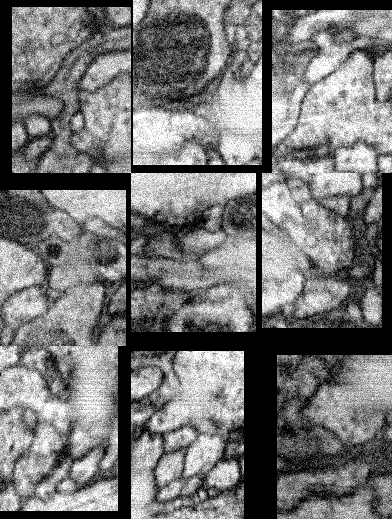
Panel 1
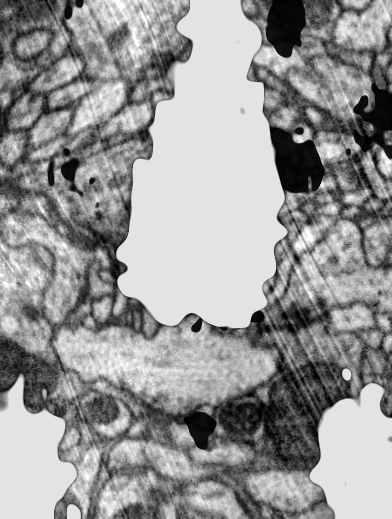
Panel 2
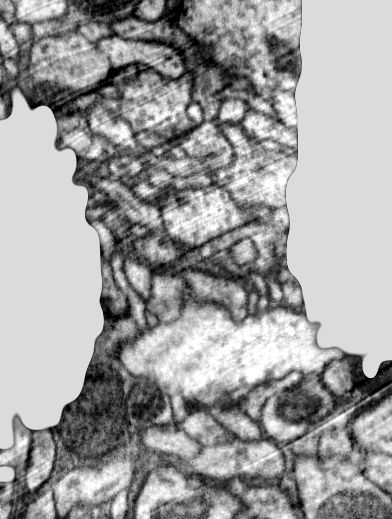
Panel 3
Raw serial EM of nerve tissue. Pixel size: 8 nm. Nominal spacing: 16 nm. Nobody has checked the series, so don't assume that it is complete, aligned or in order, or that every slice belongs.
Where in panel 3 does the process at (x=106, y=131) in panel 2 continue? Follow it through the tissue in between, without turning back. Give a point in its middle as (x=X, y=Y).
(x=257, y=127)

